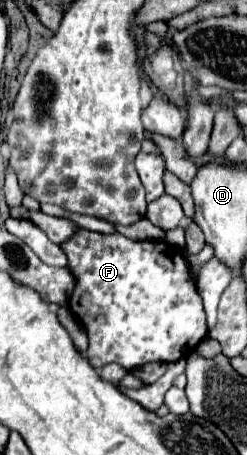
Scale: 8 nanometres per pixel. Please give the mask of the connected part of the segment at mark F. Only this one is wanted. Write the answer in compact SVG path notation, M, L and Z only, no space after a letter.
M79 230L67 244L61 246L69 258L69 268L75 276L75 290L69 298L69 308L71 312L83 322L85 326L85 332L89 336L89 348L87 348L87 358L89 362L95 366L95 368L101 368L109 362L117 362L121 364L125 370L131 370L131 368L139 368L147 362L175 362L175 360L181 360L185 358L199 342L203 336L207 336L207 322L205 322L205 310L203 310L203 300L197 292L197 286L189 274L189 266L185 262L185 254L181 248L165 242L165 240L143 240L143 242L137 242L137 240L129 240L121 234L99 234L99 232L89 232L89 230Z

